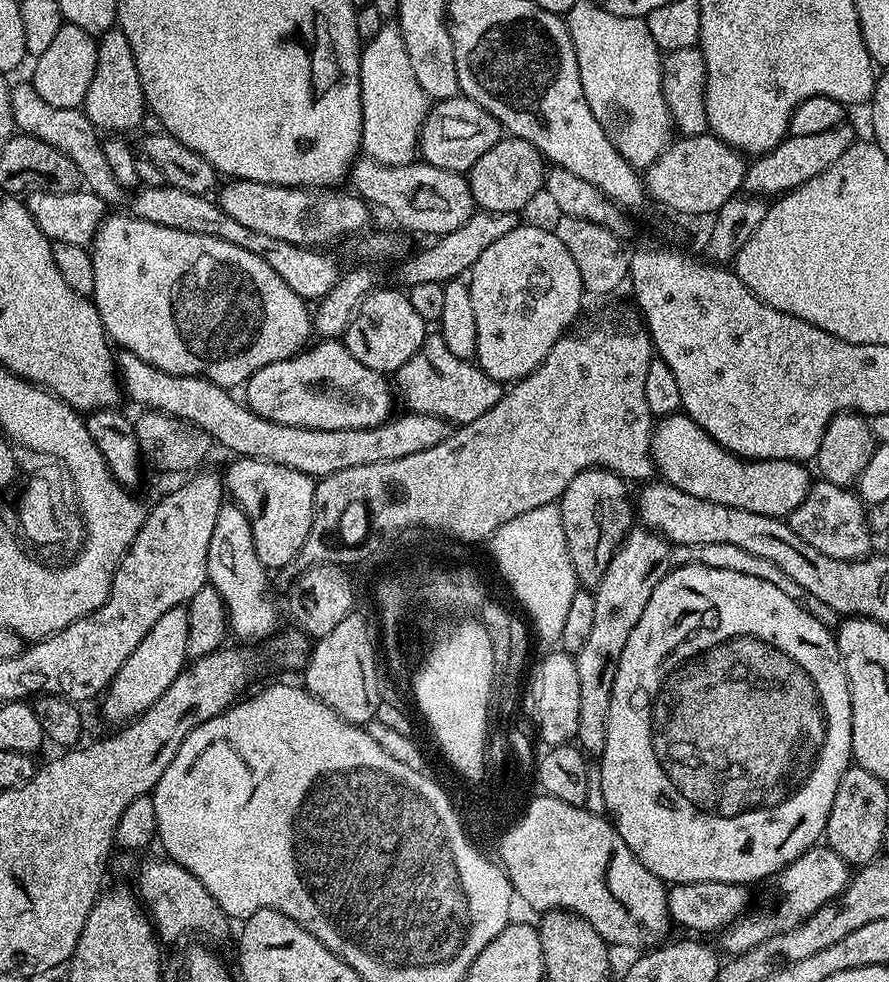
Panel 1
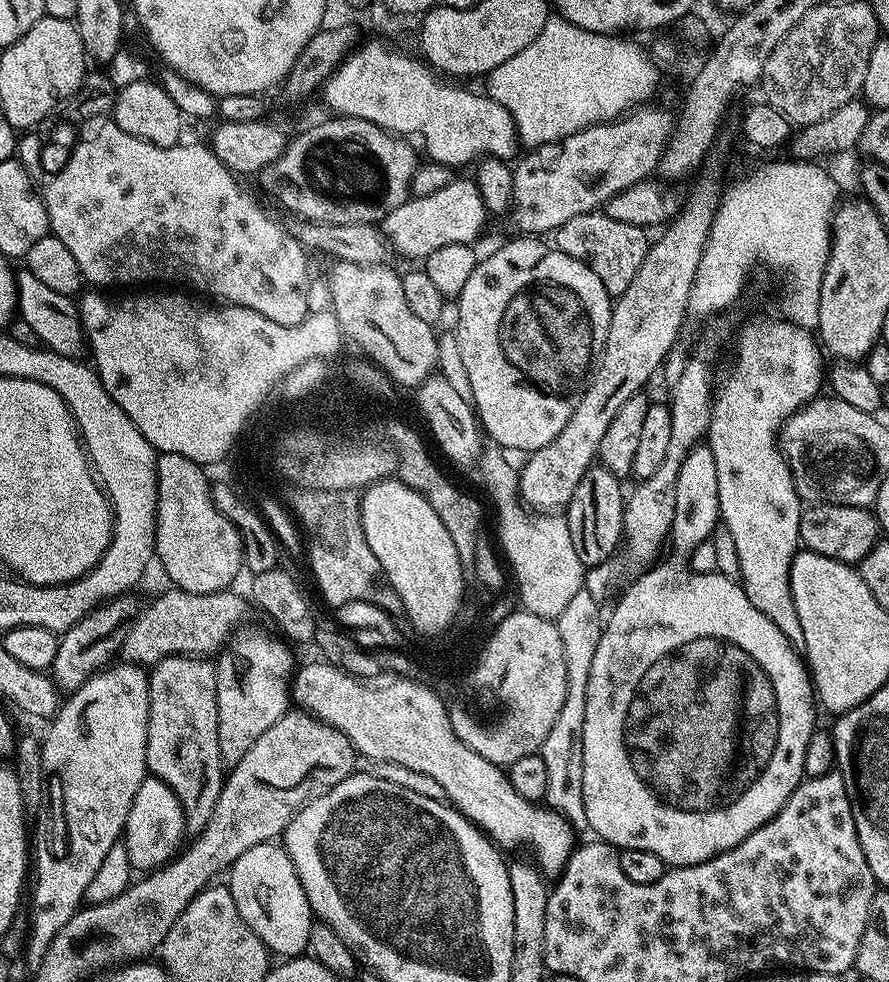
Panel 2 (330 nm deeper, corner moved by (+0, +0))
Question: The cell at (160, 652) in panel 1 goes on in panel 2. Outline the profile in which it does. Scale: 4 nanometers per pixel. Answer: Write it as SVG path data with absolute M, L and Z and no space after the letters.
M136 662L119 663L97 672L78 691L71 693L67 697L68 704L59 705L56 715L51 717L49 724L52 725L48 733L42 736L40 753L46 777L46 796L50 801L50 820L52 816L52 848L56 852L42 853L36 870L30 936L30 952L36 962L46 954L54 934L58 934L58 930L62 930L62 926L66 926L66 922L76 915L84 900L86 886L94 878L102 858L106 858L106 854L110 854L110 850L123 837L130 802L134 802L134 794L138 794L138 786L142 786L148 772L149 673Z

